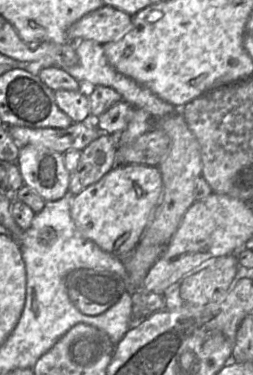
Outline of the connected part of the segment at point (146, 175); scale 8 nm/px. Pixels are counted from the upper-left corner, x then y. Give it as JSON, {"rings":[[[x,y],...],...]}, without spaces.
{"rings":[[[144,164],[116,165],[99,181],[74,195],[71,202],[71,217],[83,237],[96,243],[102,250],[121,256],[133,250],[140,242],[162,191],[161,173],[157,166]]]}

